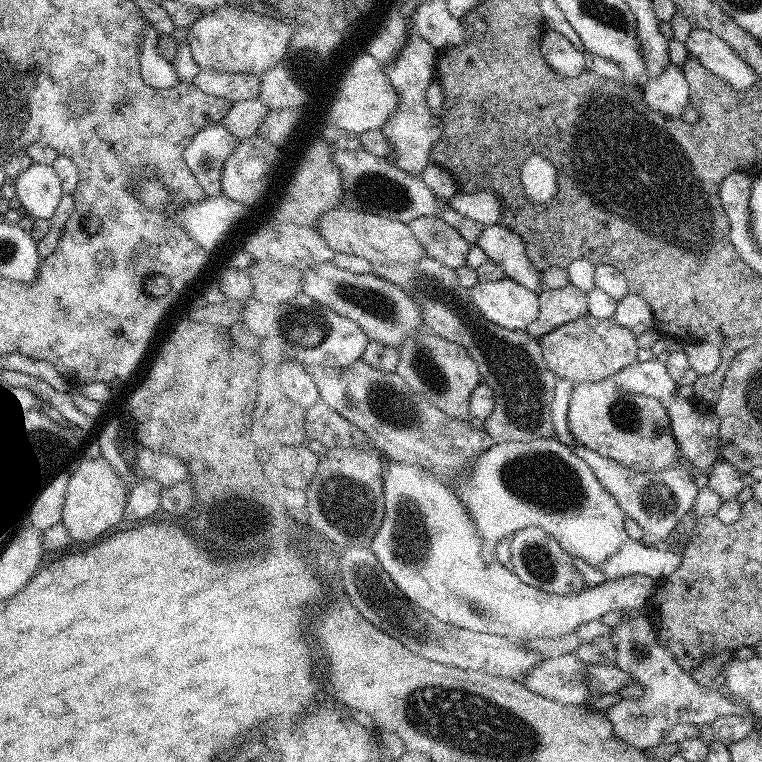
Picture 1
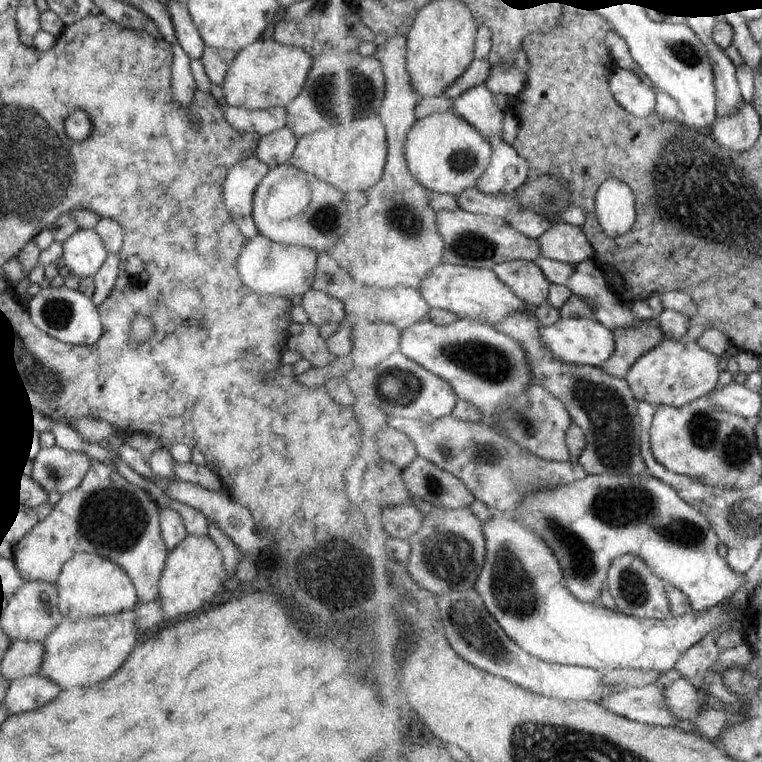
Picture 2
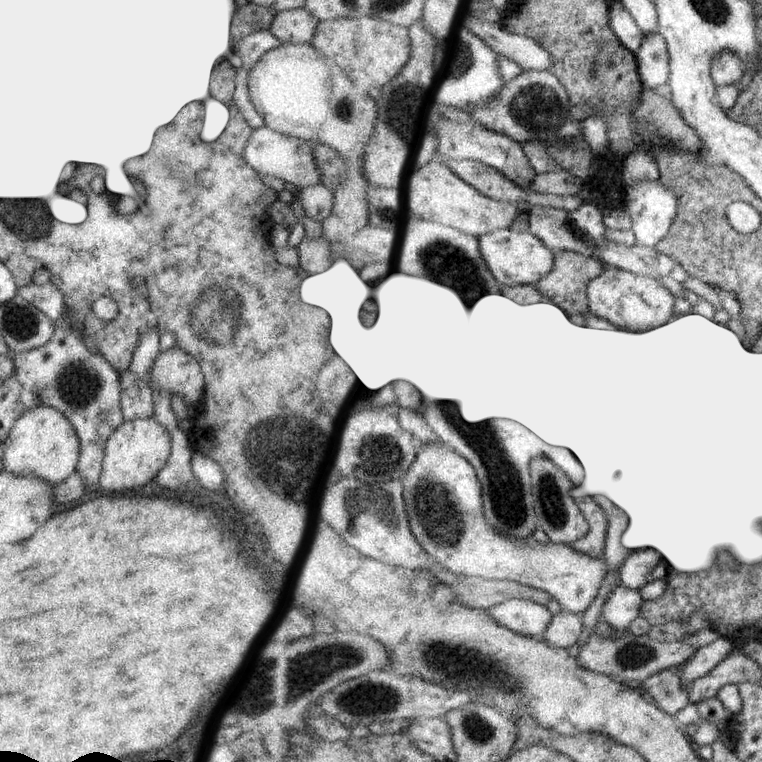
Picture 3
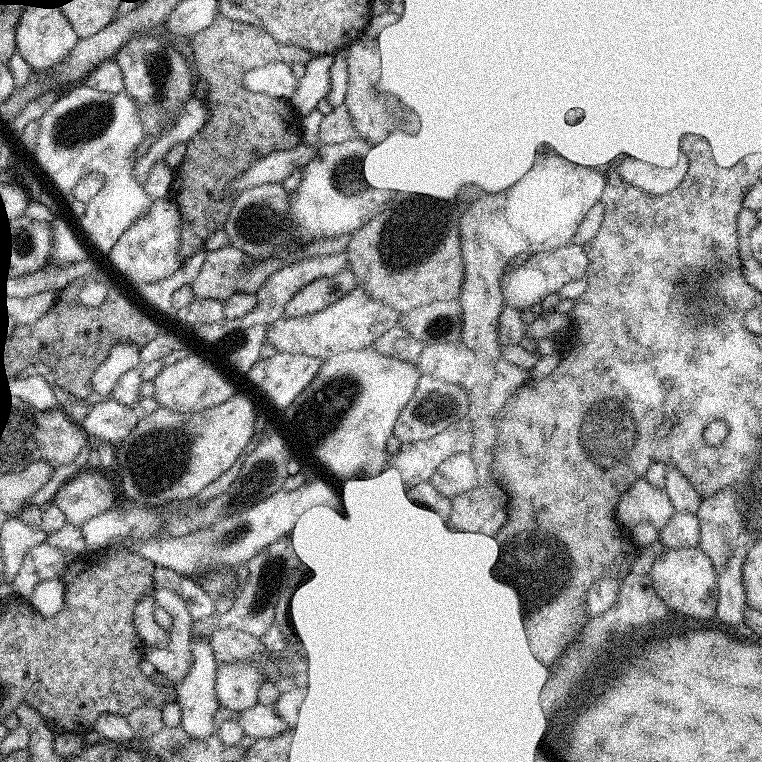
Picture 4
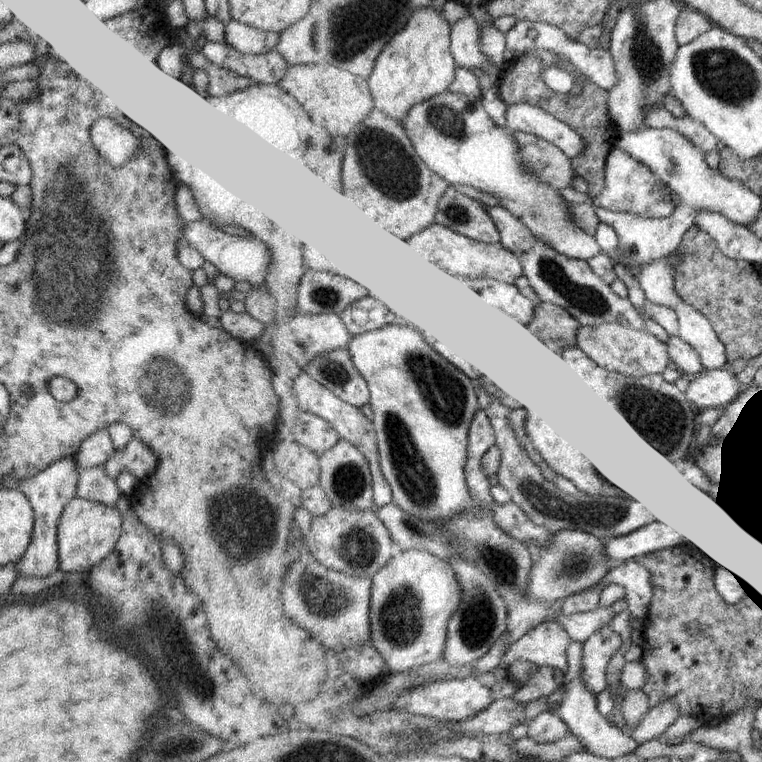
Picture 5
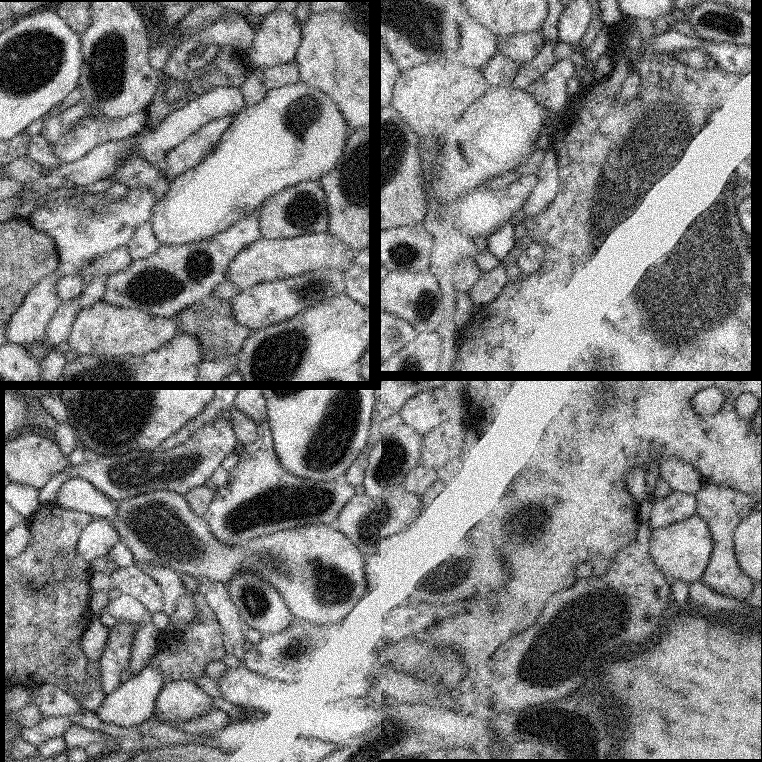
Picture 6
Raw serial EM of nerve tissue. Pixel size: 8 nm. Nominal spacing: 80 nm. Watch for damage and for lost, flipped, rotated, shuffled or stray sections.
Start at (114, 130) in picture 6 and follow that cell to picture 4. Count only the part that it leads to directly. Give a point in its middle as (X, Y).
(82, 132)

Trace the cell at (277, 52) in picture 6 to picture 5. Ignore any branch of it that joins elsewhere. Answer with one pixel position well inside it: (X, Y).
(465, 32)

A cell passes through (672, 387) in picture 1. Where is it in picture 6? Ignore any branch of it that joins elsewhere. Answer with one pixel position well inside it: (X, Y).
(14, 365)

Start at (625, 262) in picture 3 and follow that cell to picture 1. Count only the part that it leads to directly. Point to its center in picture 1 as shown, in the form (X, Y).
(506, 249)

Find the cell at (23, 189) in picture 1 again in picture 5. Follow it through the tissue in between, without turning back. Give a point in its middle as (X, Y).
(6, 221)

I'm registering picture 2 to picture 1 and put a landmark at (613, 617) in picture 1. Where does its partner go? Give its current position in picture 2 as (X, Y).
(710, 640)

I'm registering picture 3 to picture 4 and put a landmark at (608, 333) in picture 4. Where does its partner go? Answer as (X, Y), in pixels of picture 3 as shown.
(224, 215)

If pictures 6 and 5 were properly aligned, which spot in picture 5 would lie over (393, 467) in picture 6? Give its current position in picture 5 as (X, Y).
(342, 497)

